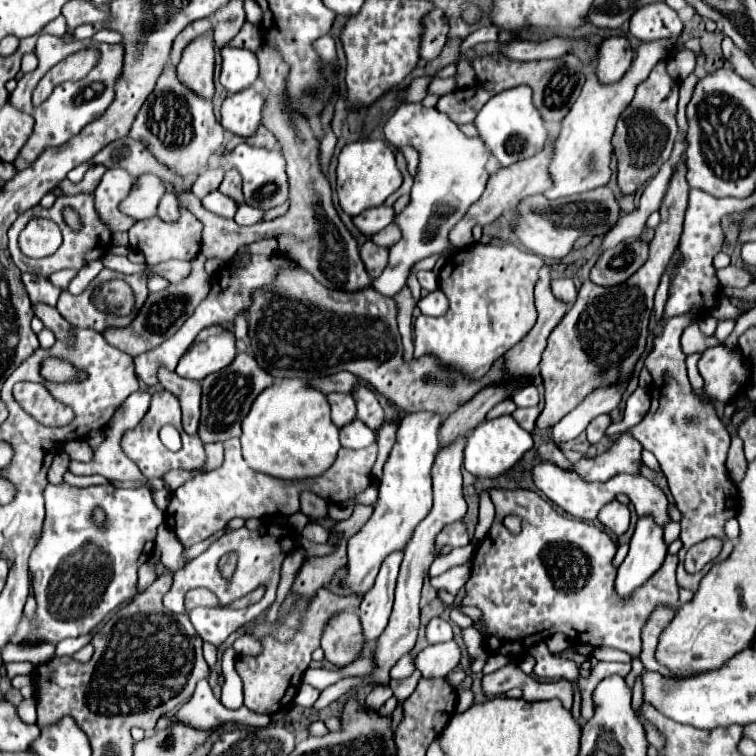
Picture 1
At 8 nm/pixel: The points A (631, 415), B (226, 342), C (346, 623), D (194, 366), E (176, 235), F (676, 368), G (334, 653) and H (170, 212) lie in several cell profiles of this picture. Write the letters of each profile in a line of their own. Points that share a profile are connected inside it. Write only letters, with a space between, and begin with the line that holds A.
A
B D
C G
E
F
H

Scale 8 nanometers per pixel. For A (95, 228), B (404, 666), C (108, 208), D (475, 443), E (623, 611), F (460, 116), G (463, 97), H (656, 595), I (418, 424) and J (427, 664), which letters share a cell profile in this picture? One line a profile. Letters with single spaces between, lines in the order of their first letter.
A
B
C
D
E H
F G
I
J

